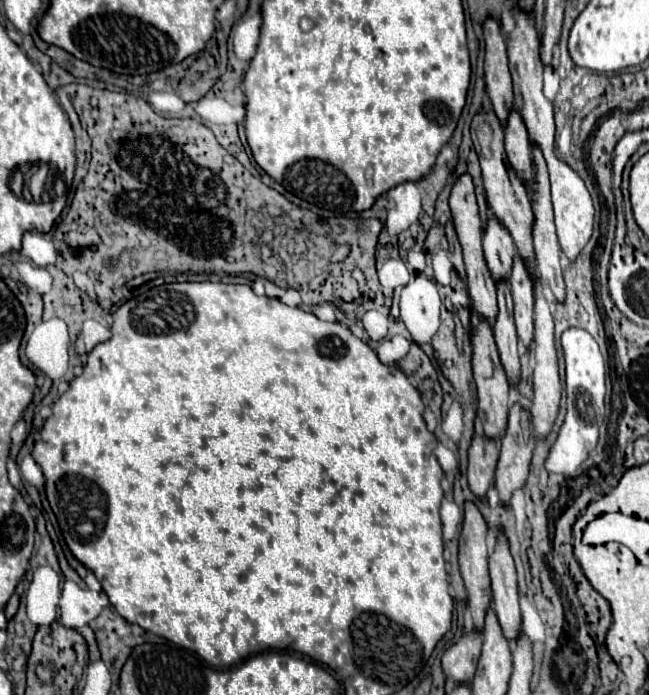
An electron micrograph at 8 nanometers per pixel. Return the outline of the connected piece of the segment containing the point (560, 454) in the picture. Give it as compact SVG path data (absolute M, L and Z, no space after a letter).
M568 327L562 333L560 341L562 341L562 351L566 361L566 415L556 441L548 451L544 467L550 473L570 475L580 467L580 463L588 457L588 453L596 447L598 441L598 427L604 421L606 365L596 339L588 331L580 327Z

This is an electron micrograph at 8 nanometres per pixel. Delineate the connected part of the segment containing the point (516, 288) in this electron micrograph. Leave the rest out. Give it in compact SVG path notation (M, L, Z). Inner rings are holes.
M516 255L512 263L510 287L514 299L516 329L522 339L522 345L530 347L534 335L534 285L532 277L528 277L528 269L524 269L524 261L520 261L520 255Z

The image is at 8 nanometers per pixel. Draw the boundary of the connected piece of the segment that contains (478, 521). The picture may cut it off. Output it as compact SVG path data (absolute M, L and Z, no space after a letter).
M466 501L464 503L464 527L462 527L462 535L460 535L460 571L466 583L466 591L468 591L468 601L470 601L470 609L472 609L472 619L474 625L478 629L484 627L484 613L490 607L492 601L492 591L490 591L490 577L488 577L488 545L486 545L486 521L480 513L480 509L472 503Z

